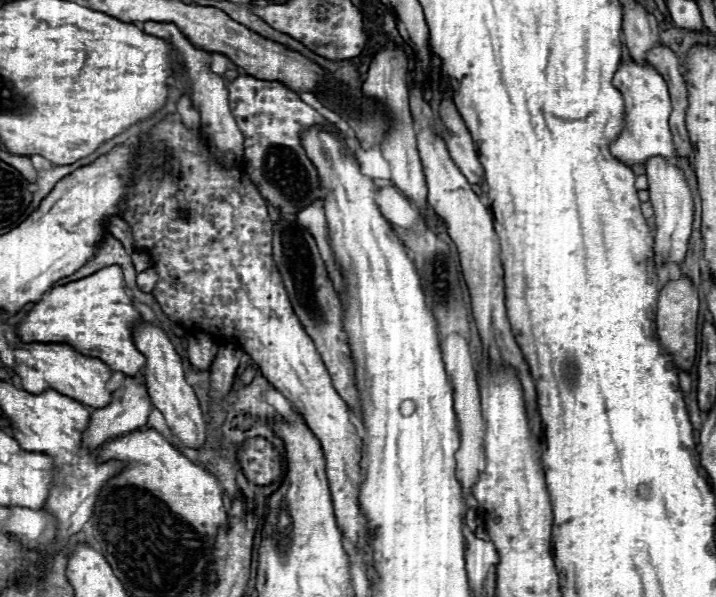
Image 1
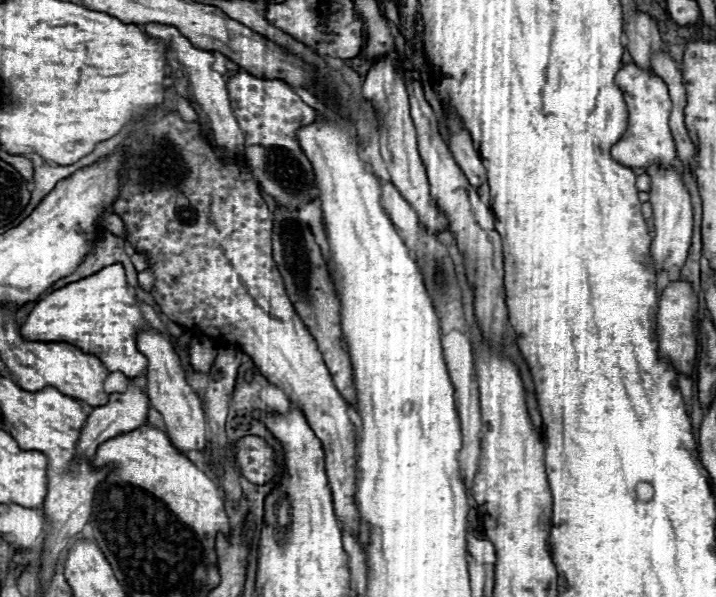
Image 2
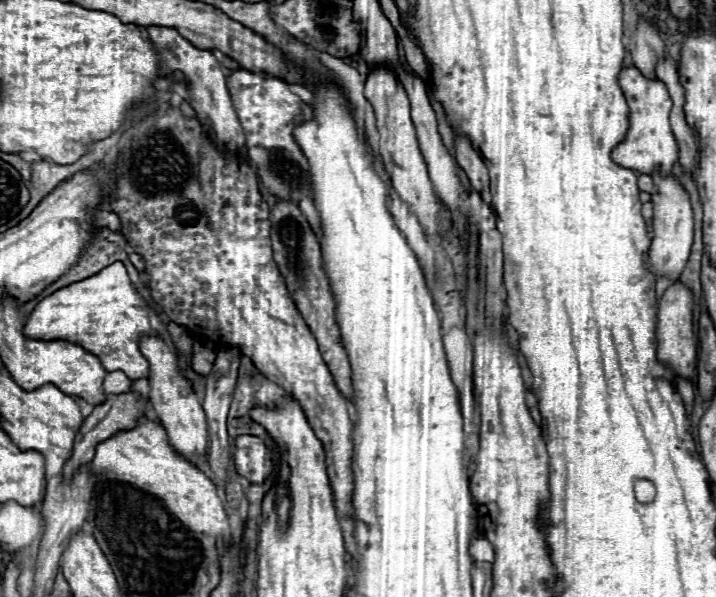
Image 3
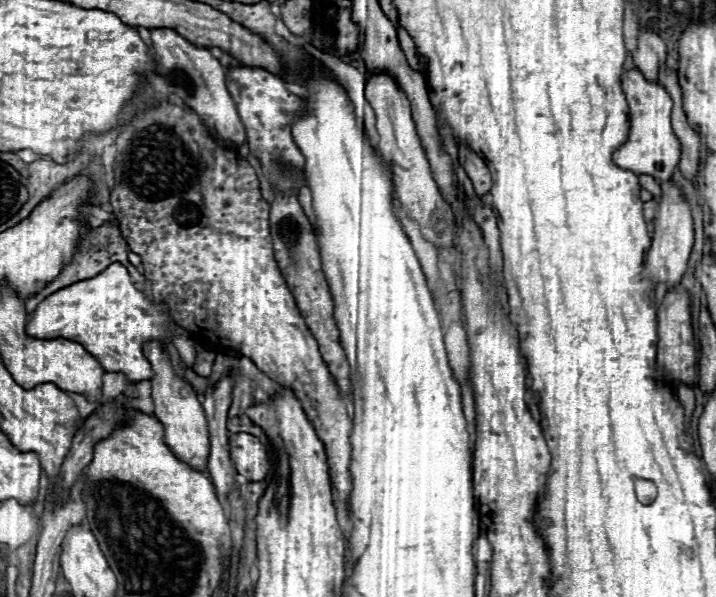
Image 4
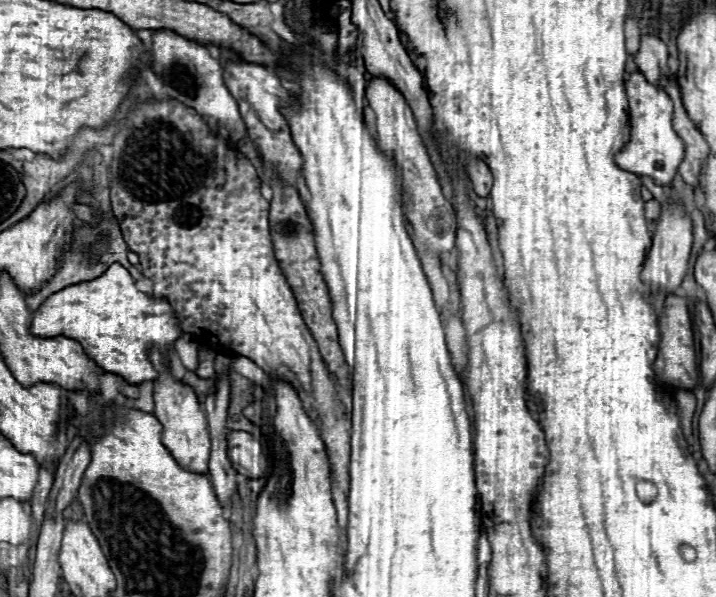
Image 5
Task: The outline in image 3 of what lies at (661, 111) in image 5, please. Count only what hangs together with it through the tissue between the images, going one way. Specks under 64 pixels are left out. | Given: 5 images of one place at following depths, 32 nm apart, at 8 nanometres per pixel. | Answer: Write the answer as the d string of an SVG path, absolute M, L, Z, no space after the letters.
M624 68L618 76L618 82L624 90L626 102L630 106L630 128L626 140L612 150L612 158L622 168L636 170L640 174L658 174L668 176L678 160L678 142L670 130L670 110L672 100L668 90L660 80L648 80L638 68Z

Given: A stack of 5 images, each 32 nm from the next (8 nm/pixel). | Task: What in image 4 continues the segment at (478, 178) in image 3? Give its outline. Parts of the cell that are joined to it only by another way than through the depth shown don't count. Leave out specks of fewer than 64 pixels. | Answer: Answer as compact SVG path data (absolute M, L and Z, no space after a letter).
M460 148L458 154L460 154L460 156L458 156L460 164L464 166L468 178L470 178L472 184L474 184L474 192L476 192L478 196L484 196L486 192L490 192L492 176L490 176L490 170L488 170L488 166L484 164L484 160L480 160L476 154L472 154L472 152L466 150L466 148Z

